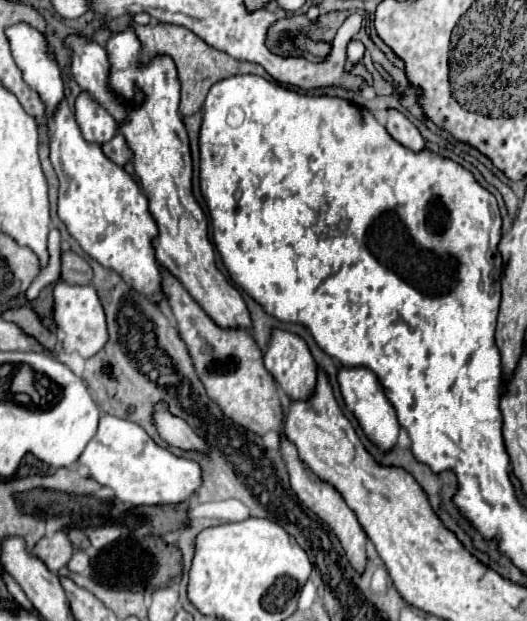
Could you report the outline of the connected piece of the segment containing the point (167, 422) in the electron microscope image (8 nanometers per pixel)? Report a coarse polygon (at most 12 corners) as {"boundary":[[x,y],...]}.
{"boundary":[[163,403],[155,407],[159,435],[181,449],[207,451],[205,441]]}

